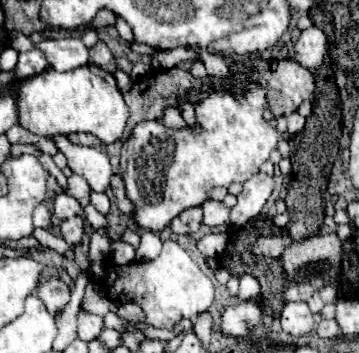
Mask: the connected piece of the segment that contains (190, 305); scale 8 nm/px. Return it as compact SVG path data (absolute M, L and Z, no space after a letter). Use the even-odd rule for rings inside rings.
M172 239L162 243L162 251L152 261L132 261L128 265L114 265L108 261L102 287L112 301L122 301L122 295L140 305L146 325L154 329L174 329L182 319L194 319L206 311L214 301L214 285L208 275L190 259L190 255Z

